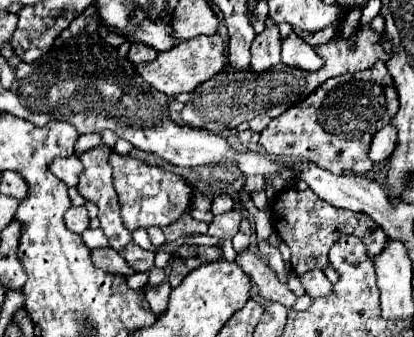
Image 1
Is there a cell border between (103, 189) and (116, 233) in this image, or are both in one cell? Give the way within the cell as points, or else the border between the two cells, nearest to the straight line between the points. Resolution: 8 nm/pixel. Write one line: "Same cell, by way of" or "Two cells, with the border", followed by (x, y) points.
Same cell, by way of (106, 211), (116, 223)

